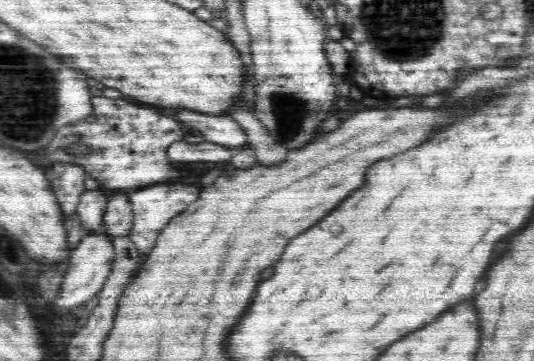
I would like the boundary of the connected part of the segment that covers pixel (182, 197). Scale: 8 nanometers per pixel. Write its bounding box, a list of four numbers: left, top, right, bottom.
[128,183,200,253]

